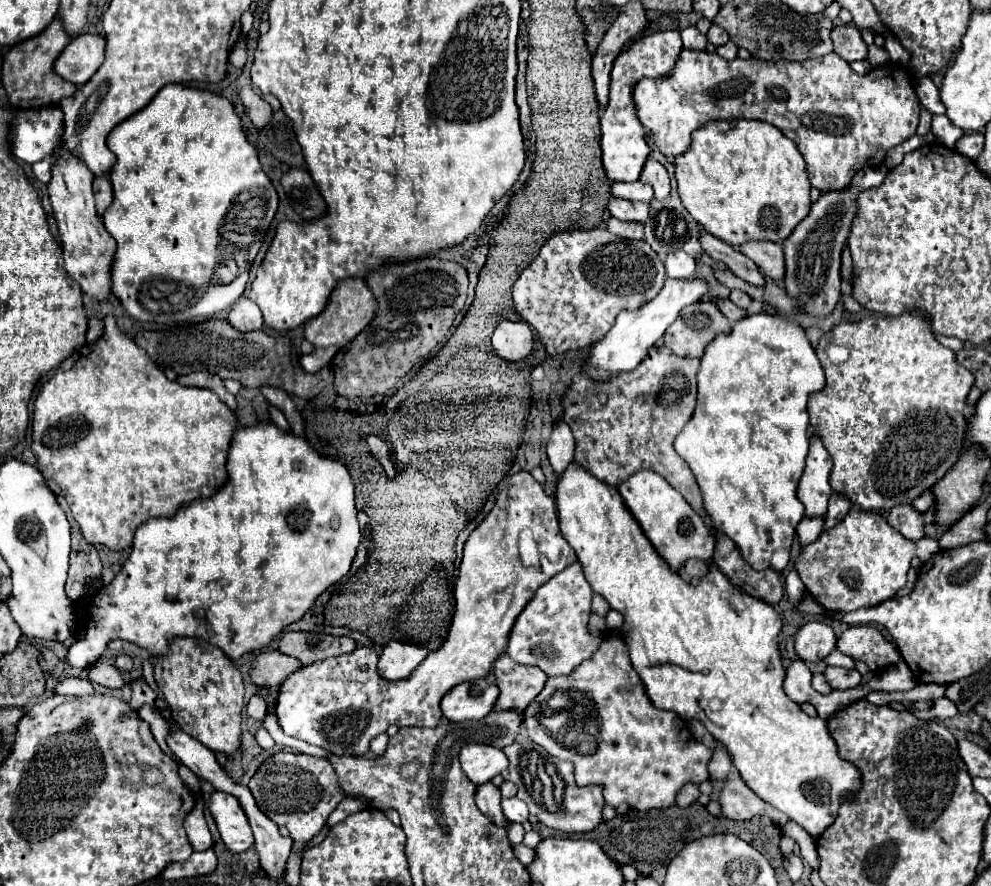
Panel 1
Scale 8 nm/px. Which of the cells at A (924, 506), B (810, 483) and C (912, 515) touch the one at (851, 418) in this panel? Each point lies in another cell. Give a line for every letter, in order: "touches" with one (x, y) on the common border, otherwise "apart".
A: touches (920, 494)
B: touches (829, 456)
C: touches (897, 505)

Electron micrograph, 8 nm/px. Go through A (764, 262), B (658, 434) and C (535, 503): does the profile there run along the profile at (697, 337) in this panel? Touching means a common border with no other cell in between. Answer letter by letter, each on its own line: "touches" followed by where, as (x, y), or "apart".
A: apart
B: touches (678, 355)
C: apart

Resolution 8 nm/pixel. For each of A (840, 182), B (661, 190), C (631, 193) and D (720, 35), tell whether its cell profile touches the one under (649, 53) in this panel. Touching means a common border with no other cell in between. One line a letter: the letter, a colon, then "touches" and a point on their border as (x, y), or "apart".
A: touches (650, 77)
B: touches (642, 168)
C: touches (625, 181)
D: apart

